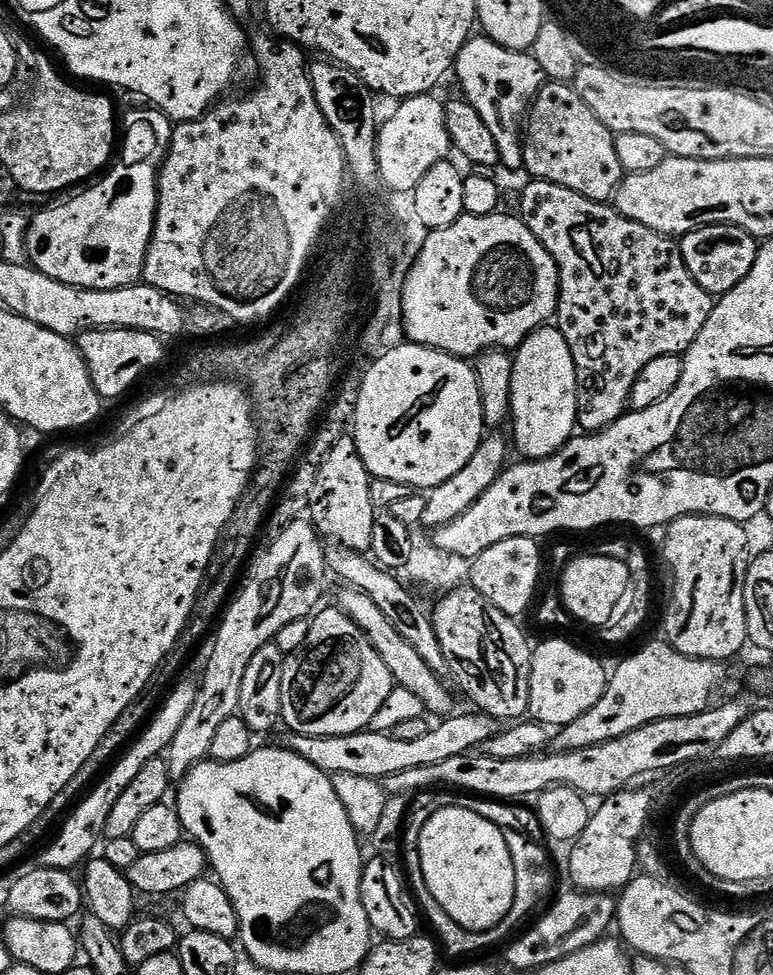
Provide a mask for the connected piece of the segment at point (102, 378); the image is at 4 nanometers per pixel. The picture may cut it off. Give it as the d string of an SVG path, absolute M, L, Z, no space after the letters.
M92 328L89 332L81 332L78 347L86 366L90 370L90 378L105 401L116 400L123 392L128 392L151 368L156 368L164 360L165 341L153 332L139 332L125 328Z

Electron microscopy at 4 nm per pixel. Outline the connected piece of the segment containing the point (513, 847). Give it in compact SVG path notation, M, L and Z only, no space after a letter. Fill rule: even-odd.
M504 830L504 837L506 838L506 850L510 850L514 862L514 902L510 906L507 918L501 924L495 924L494 927L489 928L487 932L473 934L469 928L452 924L450 928L452 952L456 955L453 957L471 957L468 956L471 952L484 952L487 948L494 947L503 936L511 937L517 931L515 928L535 910L536 903L552 888L552 856L543 848L545 845L539 840L526 838L526 834L518 830Z

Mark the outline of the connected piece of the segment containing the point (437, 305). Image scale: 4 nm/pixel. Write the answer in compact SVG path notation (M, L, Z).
M519 215L460 216L445 228L429 231L420 253L411 261L398 312L411 343L436 348L451 356L475 358L493 350L515 350L531 332L555 317L560 297L560 271L554 258L534 238Z

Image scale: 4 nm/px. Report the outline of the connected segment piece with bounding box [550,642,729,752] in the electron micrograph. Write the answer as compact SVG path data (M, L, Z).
M667 642L648 644L641 652L626 657L616 669L611 669L608 685L602 698L598 698L598 702L594 702L594 706L590 706L590 710L586 710L586 714L582 714L582 718L574 718L574 722L559 729L551 737L551 747L557 752L582 750L586 746L598 746L611 740L617 740L642 726L653 724L659 720L682 718L683 716L693 716L699 712L707 712L713 701L717 699L717 697L715 698L716 691L723 686L724 679L728 676L728 667L729 665L724 662L699 660L698 658L690 658L686 654L678 654L678 650L674 650Z

